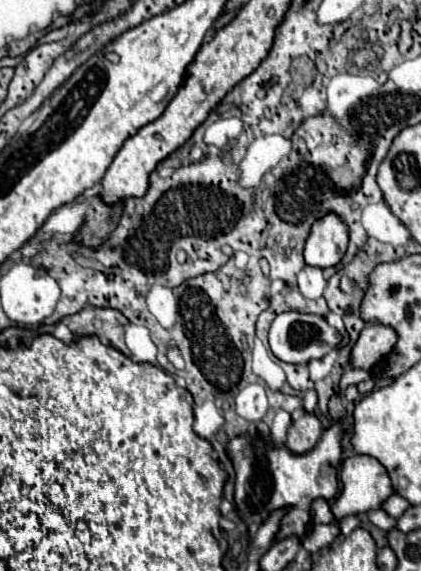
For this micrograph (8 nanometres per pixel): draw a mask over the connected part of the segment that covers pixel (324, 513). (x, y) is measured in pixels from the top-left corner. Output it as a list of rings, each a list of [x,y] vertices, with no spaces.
[[[316,499],[312,503],[310,511],[312,511],[312,521],[314,523],[328,523],[328,521],[332,521],[332,513],[330,513],[330,507],[328,507],[326,499]]]

